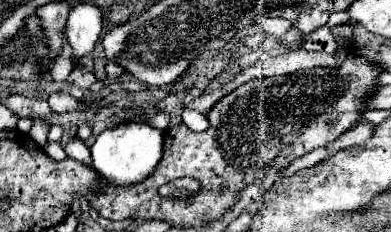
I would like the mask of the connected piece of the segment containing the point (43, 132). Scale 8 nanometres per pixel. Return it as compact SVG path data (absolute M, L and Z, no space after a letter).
M35 120L33 122L33 128L31 128L31 132L29 132L29 136L37 142L37 144L43 144L45 140L47 140L47 122L43 122L43 120Z

